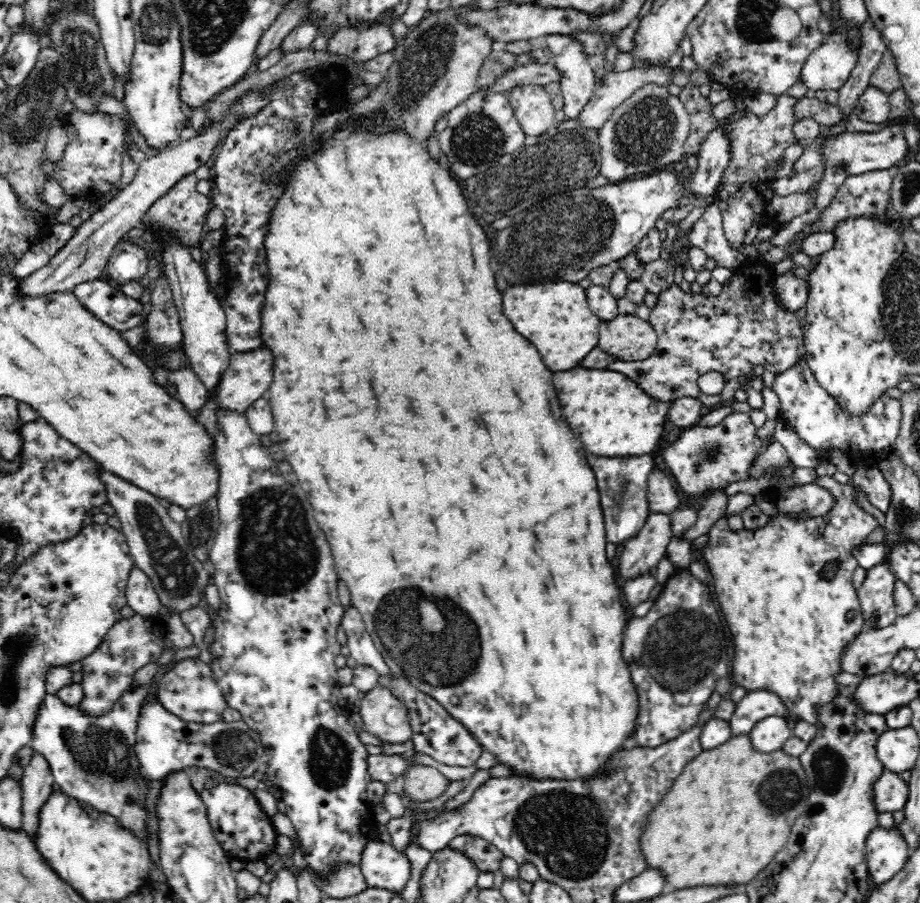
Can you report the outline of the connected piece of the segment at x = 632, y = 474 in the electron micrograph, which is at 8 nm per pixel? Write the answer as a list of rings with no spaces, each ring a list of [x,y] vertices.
[[[588,456],[588,462],[598,478],[598,490],[602,498],[602,510],[606,518],[606,538],[608,542],[624,542],[639,534],[651,510],[646,496],[649,474],[656,466],[652,456],[628,456],[628,458],[604,458],[604,456]]]

